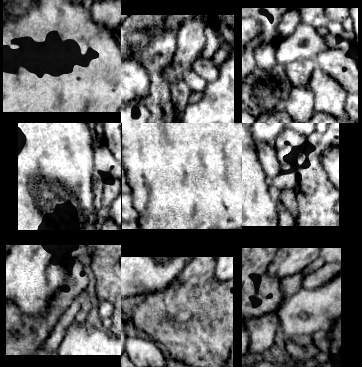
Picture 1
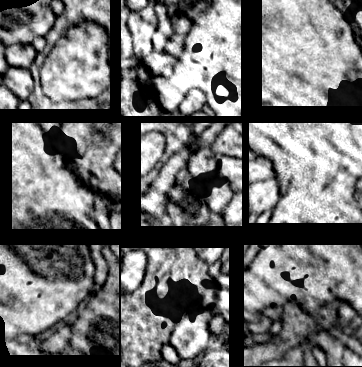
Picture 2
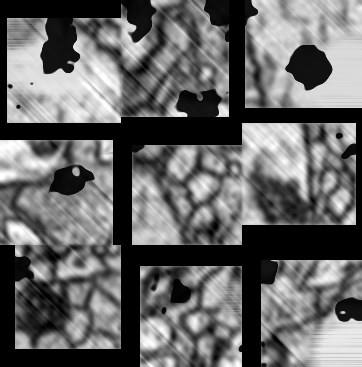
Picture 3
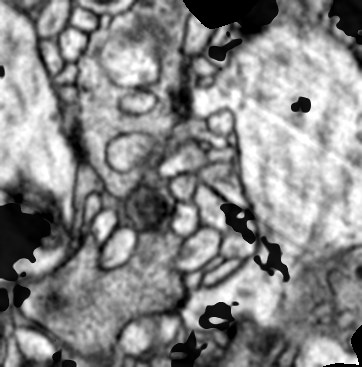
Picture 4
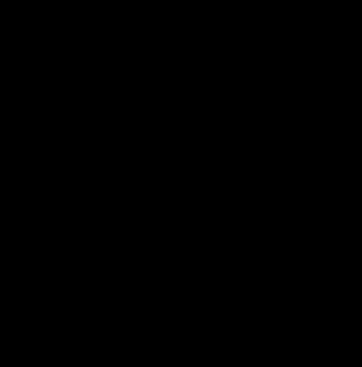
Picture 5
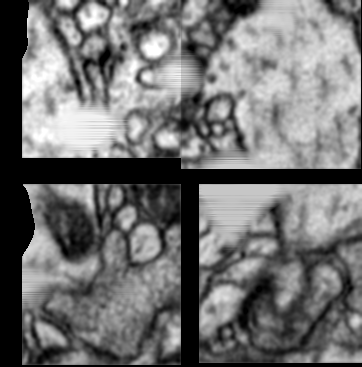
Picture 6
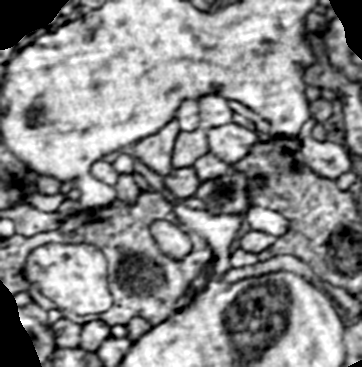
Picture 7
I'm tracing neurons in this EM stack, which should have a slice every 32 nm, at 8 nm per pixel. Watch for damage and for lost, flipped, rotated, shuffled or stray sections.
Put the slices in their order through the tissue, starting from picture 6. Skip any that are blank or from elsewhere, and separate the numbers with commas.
6, 3, 1, 4, 2, 7

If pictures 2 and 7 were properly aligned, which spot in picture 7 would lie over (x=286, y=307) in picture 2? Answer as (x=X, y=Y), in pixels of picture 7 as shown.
(x=305, y=81)

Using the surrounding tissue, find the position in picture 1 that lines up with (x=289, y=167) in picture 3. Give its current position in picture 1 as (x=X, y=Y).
(x=72, y=173)

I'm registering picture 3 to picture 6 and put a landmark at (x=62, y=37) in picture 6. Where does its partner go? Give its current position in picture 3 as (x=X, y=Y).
(x=173, y=208)

